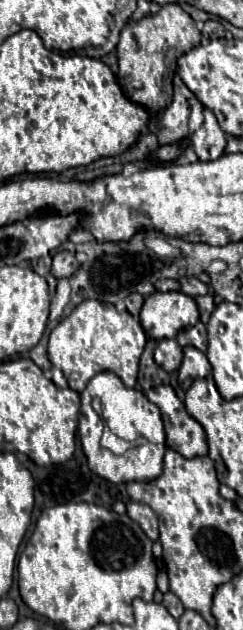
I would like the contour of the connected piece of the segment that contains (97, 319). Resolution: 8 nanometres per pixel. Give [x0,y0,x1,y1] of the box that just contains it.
[48,299,146,393]

